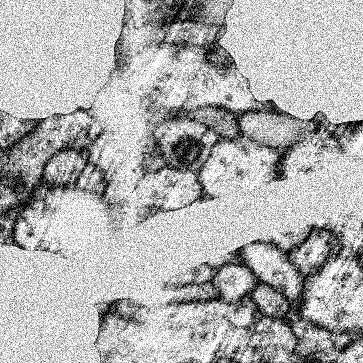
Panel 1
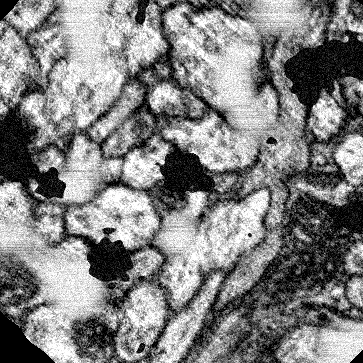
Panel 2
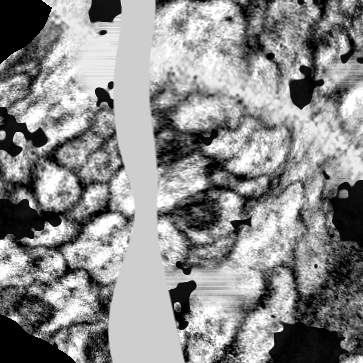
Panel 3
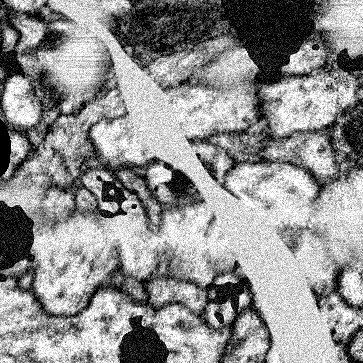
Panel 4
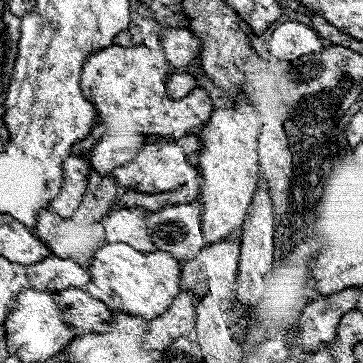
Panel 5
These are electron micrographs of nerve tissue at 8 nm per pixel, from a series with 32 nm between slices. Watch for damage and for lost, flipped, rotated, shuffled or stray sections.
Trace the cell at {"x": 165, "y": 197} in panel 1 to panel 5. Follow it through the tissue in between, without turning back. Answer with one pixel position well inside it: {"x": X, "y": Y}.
{"x": 124, "y": 227}

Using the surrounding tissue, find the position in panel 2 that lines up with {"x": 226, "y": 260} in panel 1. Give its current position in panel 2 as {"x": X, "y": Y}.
{"x": 105, "y": 167}

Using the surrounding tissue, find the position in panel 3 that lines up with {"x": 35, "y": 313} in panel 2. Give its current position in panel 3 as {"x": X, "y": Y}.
{"x": 56, "y": 336}

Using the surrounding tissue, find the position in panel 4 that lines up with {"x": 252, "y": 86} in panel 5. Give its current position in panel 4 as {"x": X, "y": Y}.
{"x": 71, "y": 137}

